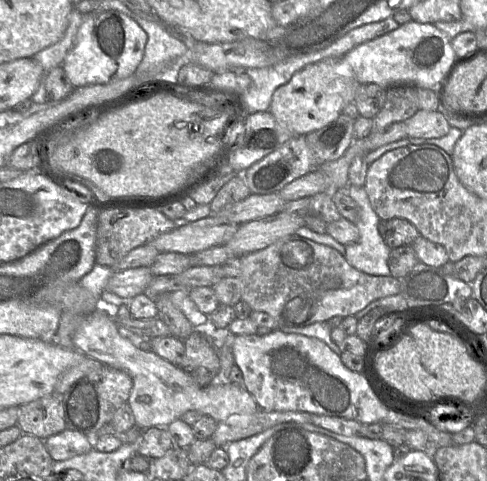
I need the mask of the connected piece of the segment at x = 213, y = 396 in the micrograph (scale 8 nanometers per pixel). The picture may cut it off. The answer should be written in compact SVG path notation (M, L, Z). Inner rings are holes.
M99 308L80 320L72 343L86 357L124 371L131 377L133 386L127 404L133 412L135 425L141 429L167 427L188 411L197 411L218 423L232 415L252 415L259 410L255 399L244 386L217 381L207 387L200 387L179 366L171 364L152 350L136 347L120 334L116 321L104 308Z

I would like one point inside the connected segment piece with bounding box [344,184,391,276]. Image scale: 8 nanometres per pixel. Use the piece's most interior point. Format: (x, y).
(369, 254)

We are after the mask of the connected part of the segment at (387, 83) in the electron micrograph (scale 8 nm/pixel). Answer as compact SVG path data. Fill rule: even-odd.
M412 20L351 49L335 63L335 72L353 77L361 85L375 83L384 88L413 85L435 90L456 56L446 33L433 23Z

